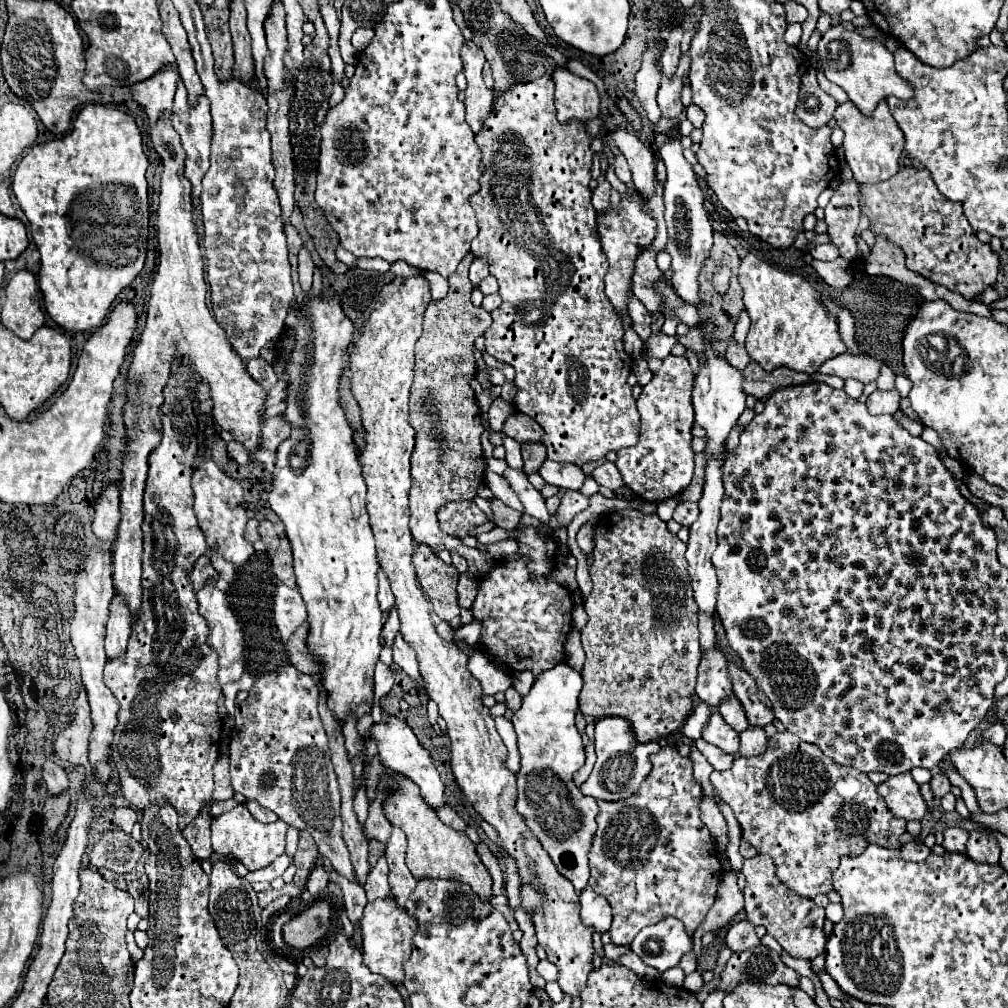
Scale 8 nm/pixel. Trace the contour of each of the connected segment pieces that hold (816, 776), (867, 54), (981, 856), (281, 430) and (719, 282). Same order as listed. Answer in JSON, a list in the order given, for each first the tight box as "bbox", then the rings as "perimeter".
[{"bbox":[710,732,906,898],"perimeter":[[[792,732],[774,734],[768,750],[760,756],[740,756],[734,760],[732,768],[722,772],[714,770],[710,782],[718,802],[726,802],[732,808],[742,826],[742,838],[750,842],[758,854],[768,854],[776,864],[782,884],[804,898],[814,898],[832,890],[832,872],[838,868],[842,856],[858,856],[870,844],[892,850],[902,846],[900,836],[906,832],[906,820],[890,814],[878,794],[878,786],[860,770],[836,764],[832,758],[826,758],[818,746],[802,742]]]},{"bbox":[818,26,914,116],"perimeter":[[[832,26],[818,44],[820,62],[824,68],[824,74],[830,82],[842,86],[848,94],[848,98],[858,106],[858,110],[864,116],[870,116],[876,108],[876,104],[888,96],[898,96],[902,100],[910,100],[914,96],[914,86],[906,82],[896,70],[894,70],[894,58],[892,52],[884,46],[882,40],[864,38],[858,34],[850,34],[842,26]]]},{"bbox":[966,830,1000,864],"perimeter":[[[972,830],[972,832],[970,832],[968,846],[966,846],[966,856],[972,858],[974,862],[998,864],[998,860],[1000,860],[1000,848],[998,848],[996,842],[994,842],[992,838],[988,838],[986,834]]]},{"bbox":[260,416,290,452],"perimeter":[[[280,416],[270,418],[270,420],[266,420],[266,422],[262,424],[262,442],[260,442],[260,446],[266,448],[266,450],[276,452],[278,444],[280,444],[284,438],[288,438],[288,436],[290,436],[290,426],[288,426],[288,424],[282,424]]]},{"bbox":[712,268,730,294],"perimeter":[[[720,268],[720,272],[714,273],[712,282],[714,284],[714,289],[720,292],[720,294],[724,294],[724,290],[728,288],[728,278],[730,278],[730,270],[728,270],[728,268],[726,268],[726,270]]]}]

